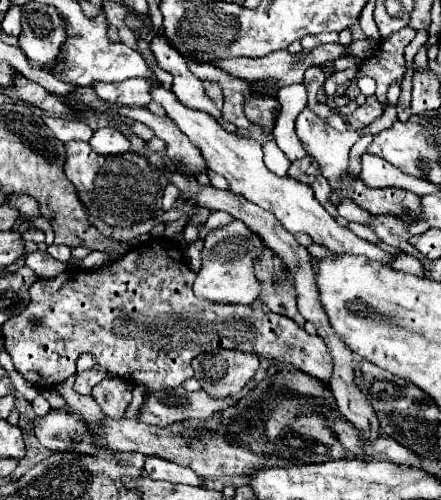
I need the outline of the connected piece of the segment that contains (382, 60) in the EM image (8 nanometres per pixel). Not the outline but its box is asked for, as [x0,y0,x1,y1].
[355,29,417,105]

